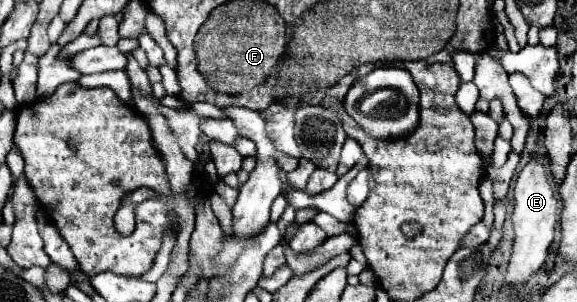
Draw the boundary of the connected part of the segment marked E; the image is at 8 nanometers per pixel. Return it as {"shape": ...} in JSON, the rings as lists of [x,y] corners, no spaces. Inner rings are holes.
{"shape":[[[551,164],[548,169],[546,165],[526,165],[516,179],[516,187],[514,187],[516,205],[512,215],[516,237],[514,237],[514,249],[512,249],[512,257],[510,257],[510,265],[506,273],[508,285],[526,283],[528,277],[542,267],[548,247],[554,239],[554,229],[556,229],[558,213],[560,213],[560,201],[552,180],[551,169]]]}

